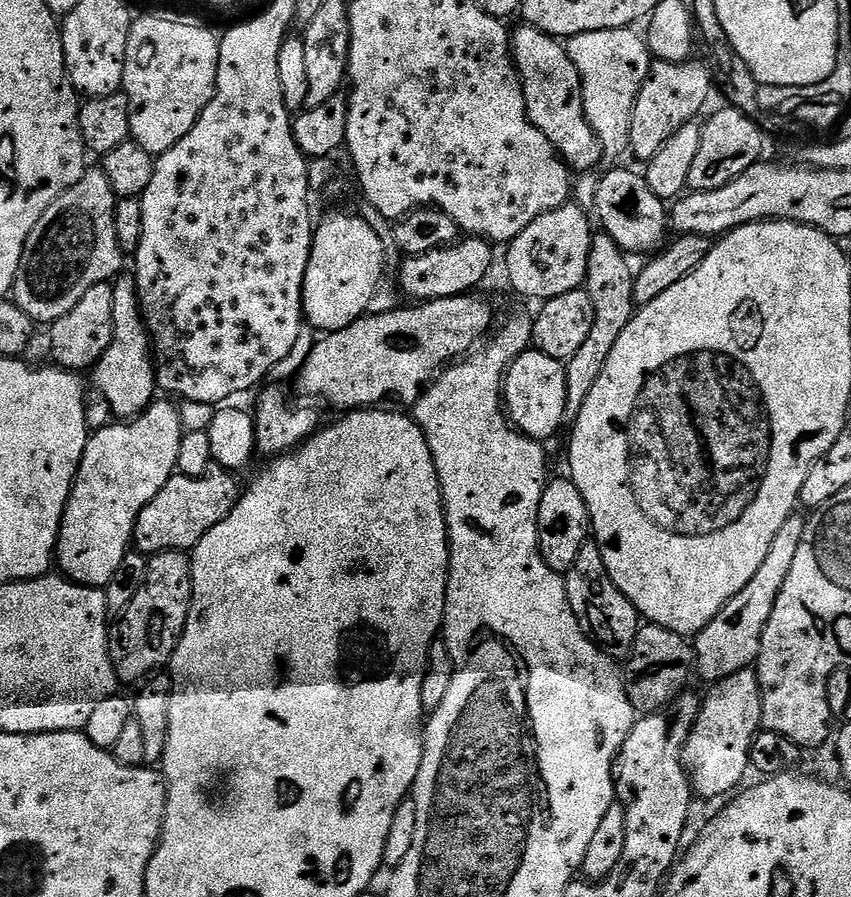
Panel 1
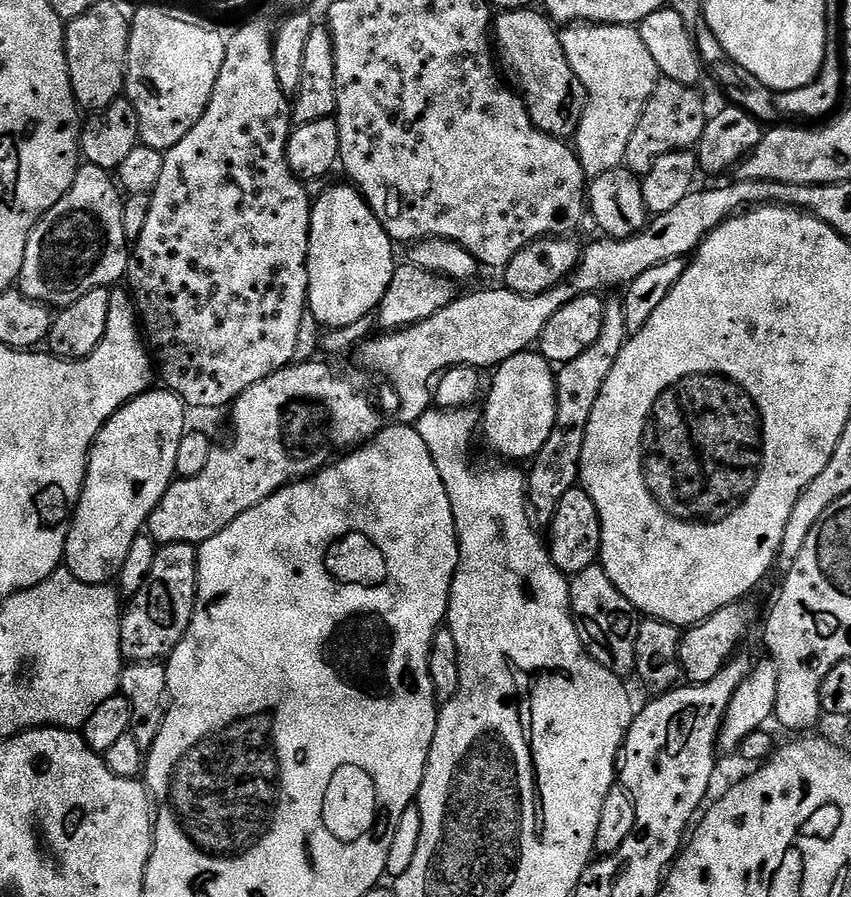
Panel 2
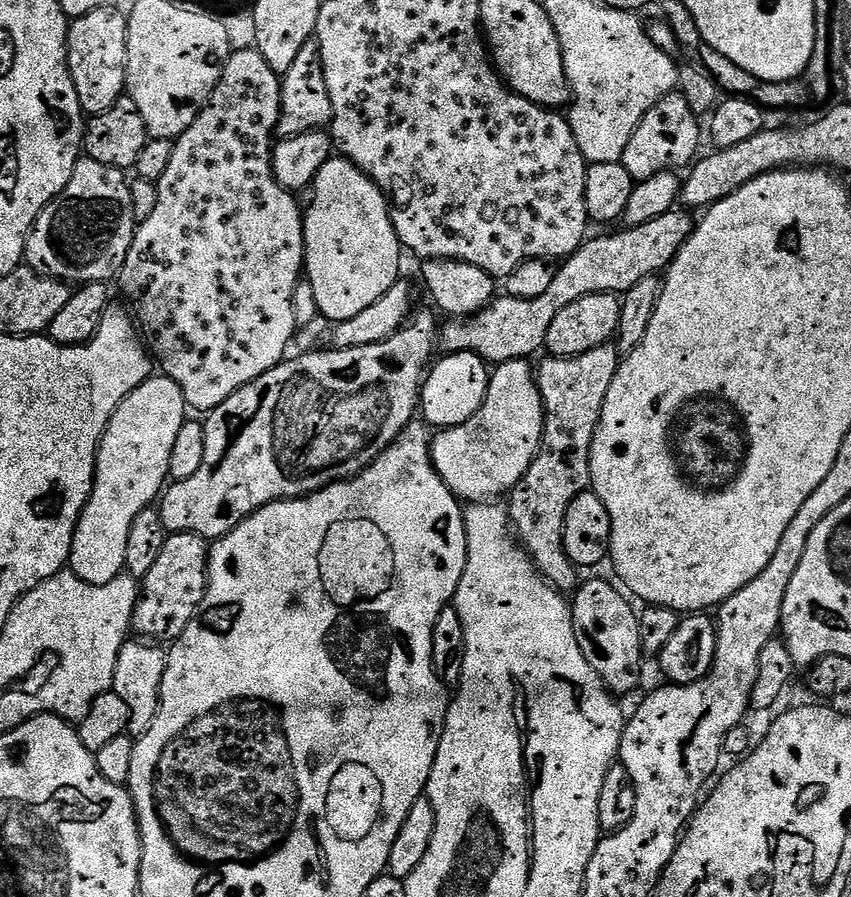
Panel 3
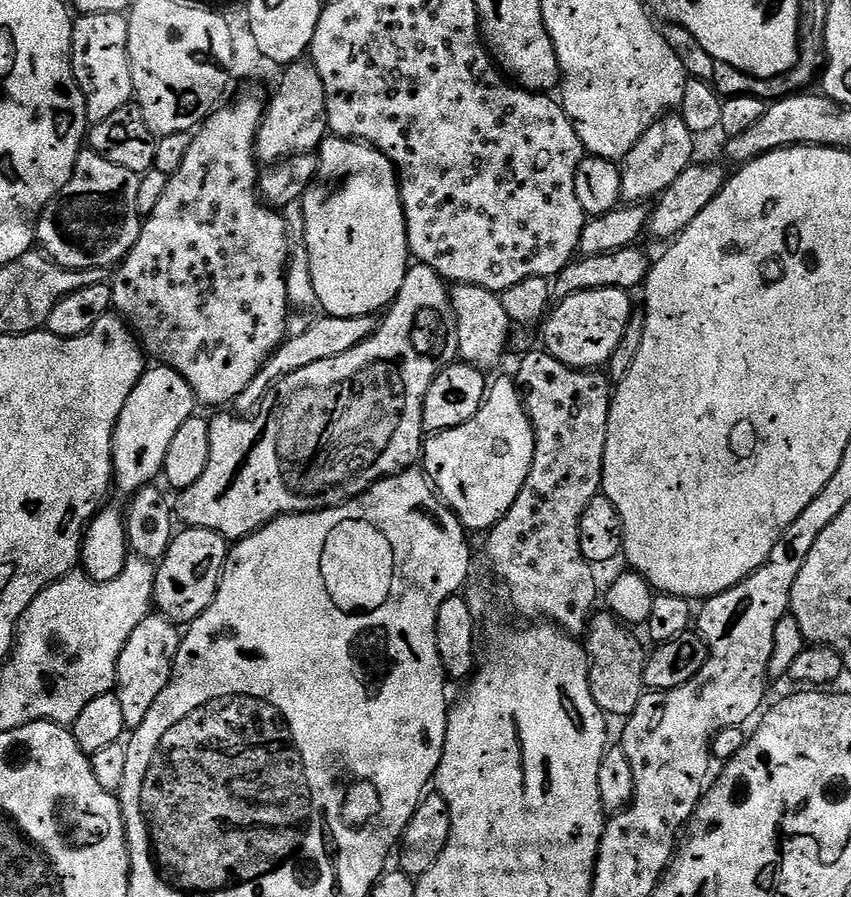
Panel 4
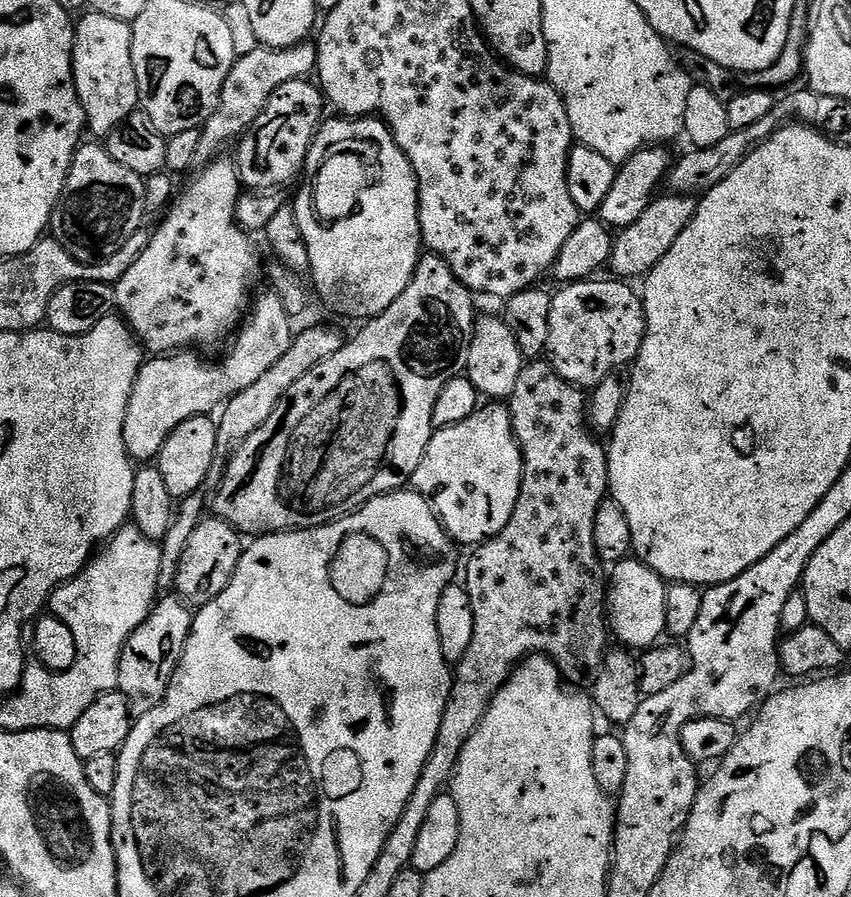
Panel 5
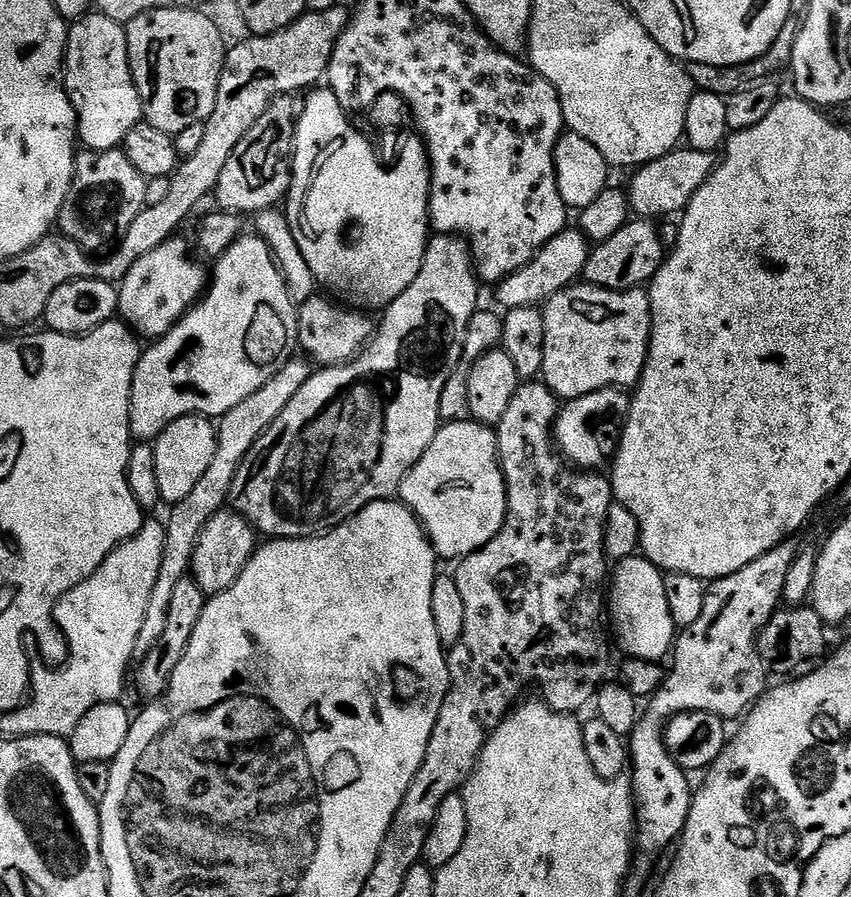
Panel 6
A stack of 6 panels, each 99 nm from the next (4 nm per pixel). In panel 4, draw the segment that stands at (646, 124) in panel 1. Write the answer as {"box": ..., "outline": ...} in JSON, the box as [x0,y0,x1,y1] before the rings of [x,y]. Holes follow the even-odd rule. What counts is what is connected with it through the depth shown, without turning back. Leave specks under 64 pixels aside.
{"box":[619,114,696,204],"outline":[[[665,114],[656,119],[654,126],[650,126],[650,130],[646,130],[646,134],[642,134],[642,138],[638,138],[638,142],[634,142],[623,160],[619,161],[621,201],[628,204],[655,201],[677,180],[682,170],[694,163],[692,151],[696,148],[695,142],[690,127],[686,126],[681,115]]]}

